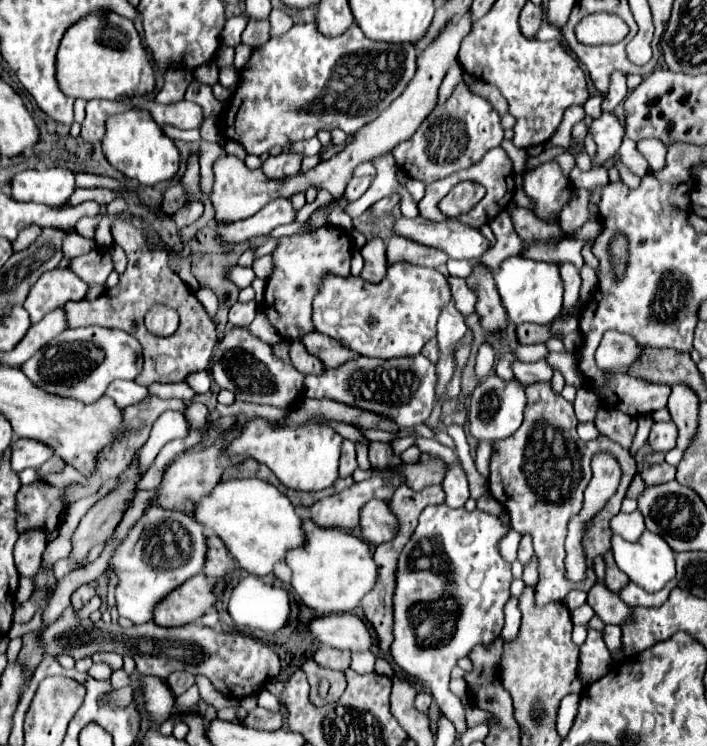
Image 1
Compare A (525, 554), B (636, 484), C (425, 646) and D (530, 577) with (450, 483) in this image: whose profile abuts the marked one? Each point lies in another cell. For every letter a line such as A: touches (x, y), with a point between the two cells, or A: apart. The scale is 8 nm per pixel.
A: apart
B: apart
C: touches (452, 507)
D: apart

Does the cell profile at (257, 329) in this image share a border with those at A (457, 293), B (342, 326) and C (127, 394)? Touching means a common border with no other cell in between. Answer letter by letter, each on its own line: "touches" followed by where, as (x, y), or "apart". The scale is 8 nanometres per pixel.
A: apart
B: apart
C: apart

